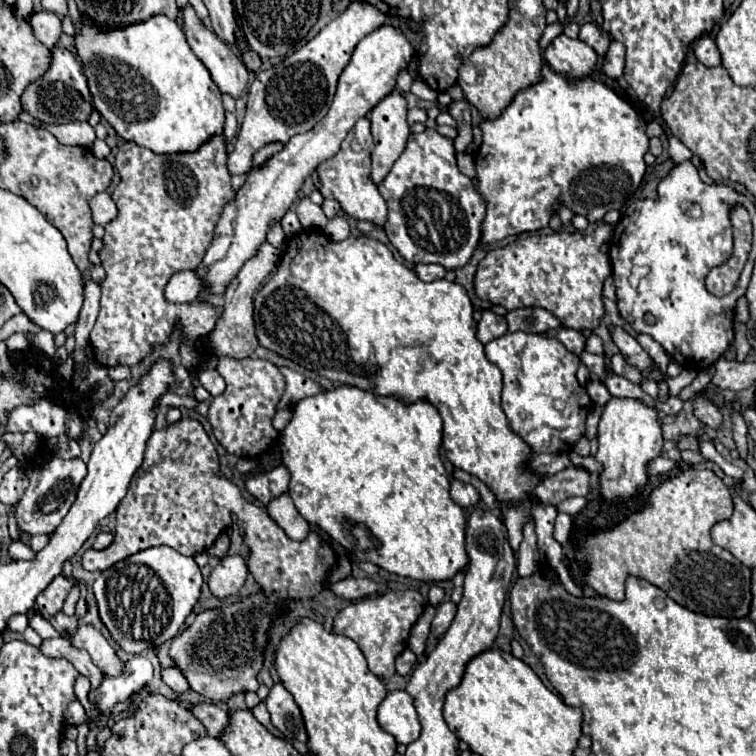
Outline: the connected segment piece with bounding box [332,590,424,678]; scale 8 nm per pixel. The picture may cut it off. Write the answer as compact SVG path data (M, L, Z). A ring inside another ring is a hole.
M388 590L386 594L368 596L364 600L348 604L334 618L332 632L348 636L350 640L354 640L360 646L362 654L368 660L368 668L372 674L376 674L378 678L390 678L396 674L394 660L406 648L410 628L416 624L422 610L424 610L424 598L420 596L420 592L416 592L416 590L406 590L406 592Z

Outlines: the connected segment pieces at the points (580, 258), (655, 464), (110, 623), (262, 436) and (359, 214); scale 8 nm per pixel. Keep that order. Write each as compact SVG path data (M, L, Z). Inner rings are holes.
M604 223L592 233L554 232L548 236L520 238L494 248L478 264L474 276L476 296L506 310L540 306L550 310L562 326L592 332L604 316L602 282L612 274L610 260L600 249L612 238L613 228Z
M658 456L656 460L652 460L650 462L650 466L648 466L648 472L654 476L654 474L666 474L666 472L670 472L672 468L676 468L678 466L678 462L674 462L674 460L670 460L670 458L664 458L664 456Z
M156 546L120 560L100 572L94 582L100 618L122 650L138 654L146 648L162 646L178 634L200 598L202 574L194 558L188 558L170 546Z
M220 356L216 370L226 380L224 394L216 396L208 410L208 420L212 424L216 440L226 448L228 454L234 454L238 458L256 458L262 452L274 448L278 442L278 430L274 430L272 418L286 388L284 376L272 362L252 358L236 360Z
M360 118L356 122L356 126L348 132L348 136L342 142L342 148L338 150L336 156L332 156L330 160L324 160L316 172L320 176L320 192L322 196L334 198L336 202L340 202L342 210L356 220L366 220L372 222L374 226L384 228L386 224L386 202L380 198L376 184L370 180L370 150L372 150L372 134L370 134L370 120L368 118Z

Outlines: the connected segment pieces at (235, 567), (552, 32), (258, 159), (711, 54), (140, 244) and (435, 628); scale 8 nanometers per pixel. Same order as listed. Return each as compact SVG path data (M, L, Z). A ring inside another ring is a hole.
M242 554L226 556L222 558L220 566L216 566L208 578L210 592L218 598L226 598L232 594L238 594L238 590L244 586L244 580L248 576L246 558Z
M556 22L556 24L550 24L548 26L548 30L542 34L542 40L540 40L540 46L542 46L542 50L556 38L556 36L560 36L564 32L564 26L560 24L560 22Z
M276 142L276 144L268 144L268 146L264 146L264 148L260 148L256 154L254 154L254 166L252 168L260 168L260 166L264 166L264 162L266 160L270 160L274 154L278 154L282 150L282 144L280 142Z
M702 36L694 42L694 54L704 66L720 66L720 52L710 36Z
M216 136L200 150L192 154L164 154L158 156L148 148L138 146L136 142L124 142L116 154L116 168L120 174L120 184L116 186L112 200L118 206L118 216L108 222L106 234L102 238L104 248L100 250L100 260L106 270L106 278L102 282L102 300L100 314L90 334L90 346L94 358L100 366L112 368L118 364L134 366L150 356L156 348L164 346L176 324L182 326L186 340L180 344L180 360L182 366L194 374L200 370L212 356L212 348L202 344L206 340L216 322L218 314L210 302L194 300L188 304L172 304L164 296L164 288L168 280L180 270L196 270L202 264L206 250L212 246L216 224L222 216L224 206L236 198L234 188L230 186L230 172L226 168L226 146L224 138Z
M442 602L440 606L438 606L438 610L436 610L436 616L434 616L434 620L432 620L432 632L430 632L430 638L428 638L428 646L426 646L426 652L432 652L434 650L434 646L436 646L436 638L444 632L444 630L448 630L448 626L450 626L450 622L454 620L454 616L456 616L456 604L454 602Z

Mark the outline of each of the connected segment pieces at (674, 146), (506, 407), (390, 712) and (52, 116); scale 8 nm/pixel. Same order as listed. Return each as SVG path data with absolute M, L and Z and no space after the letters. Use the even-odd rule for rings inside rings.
M668 132L668 140L670 140L670 156L672 156L672 160L676 162L676 164L680 164L680 162L686 162L686 160L690 160L694 154L682 144L682 142L678 142L674 136L670 136L670 132Z
M508 332L486 344L486 358L494 362L504 376L502 392L502 410L510 420L512 430L532 446L534 452L572 452L572 448L586 434L586 416L590 412L590 396L586 388L576 380L576 370L580 358L566 350L556 338L546 334L528 334L528 332Z
M404 690L388 692L378 708L378 722L396 738L398 744L408 746L420 736L420 720L416 714L414 698Z
M62 46L52 48L52 66L44 78L32 82L24 92L24 110L44 124L62 124L74 120L88 120L92 114L92 94L88 90L88 80L84 76L82 64Z

